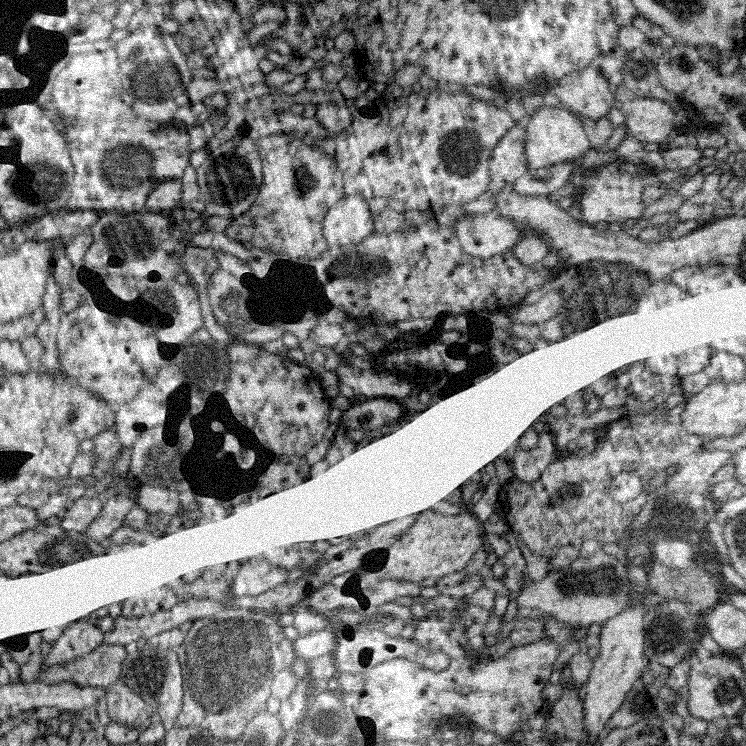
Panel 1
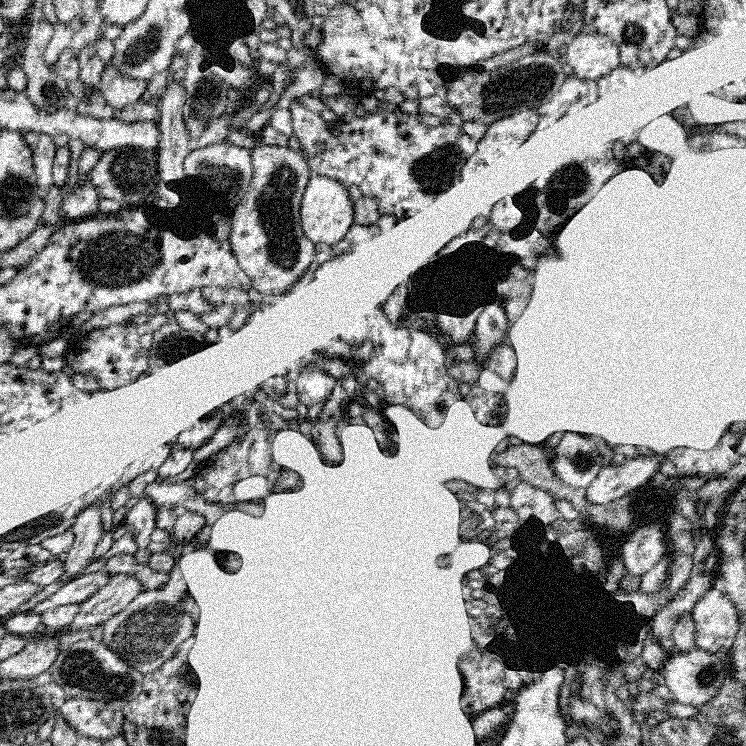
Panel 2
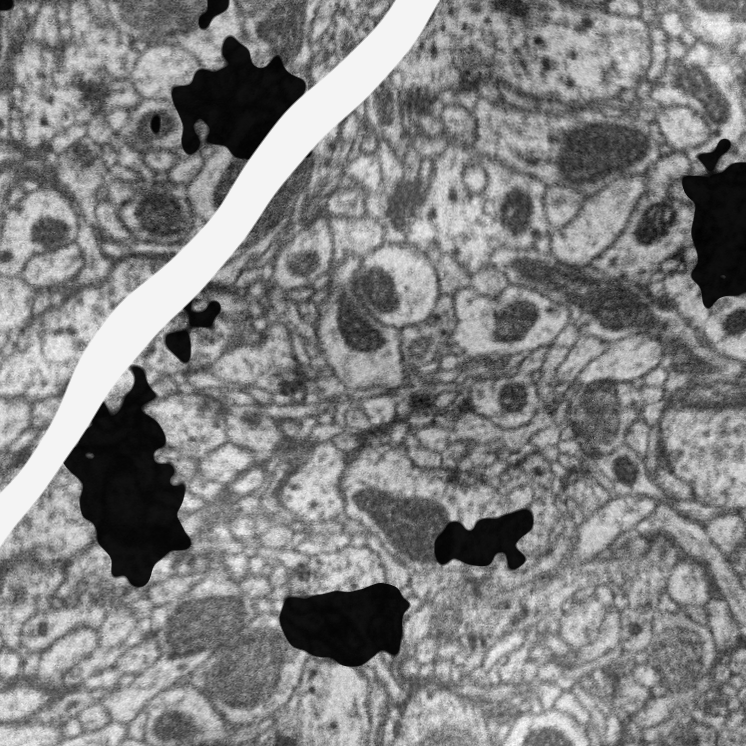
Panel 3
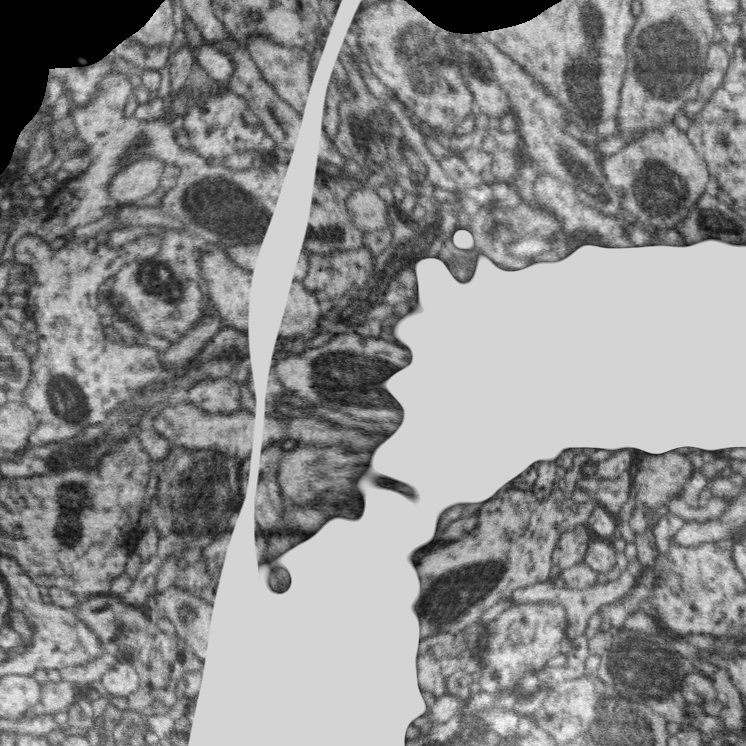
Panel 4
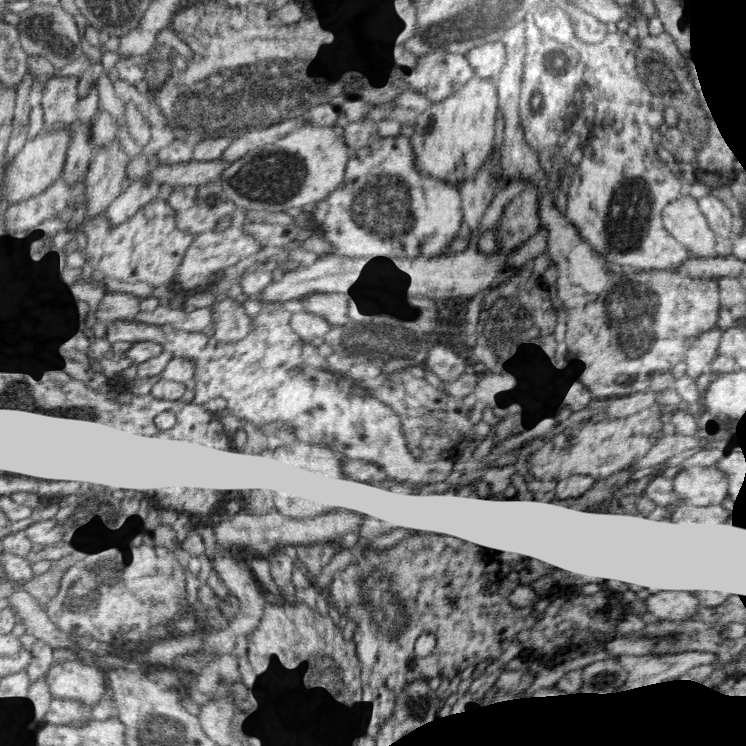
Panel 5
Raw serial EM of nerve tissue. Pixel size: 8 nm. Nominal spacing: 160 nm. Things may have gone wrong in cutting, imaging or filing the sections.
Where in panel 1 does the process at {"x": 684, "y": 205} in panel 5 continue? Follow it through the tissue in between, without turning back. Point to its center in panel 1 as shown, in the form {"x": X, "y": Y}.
{"x": 726, "y": 408}

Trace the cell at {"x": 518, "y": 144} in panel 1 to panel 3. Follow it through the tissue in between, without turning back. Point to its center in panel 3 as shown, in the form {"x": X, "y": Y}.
{"x": 563, "y": 203}

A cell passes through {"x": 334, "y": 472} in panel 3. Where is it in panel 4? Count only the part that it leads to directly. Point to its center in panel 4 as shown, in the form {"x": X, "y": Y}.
{"x": 570, "y": 547}

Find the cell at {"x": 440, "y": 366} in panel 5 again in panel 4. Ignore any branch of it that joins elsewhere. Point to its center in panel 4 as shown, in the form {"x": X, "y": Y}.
{"x": 265, "y": 506}

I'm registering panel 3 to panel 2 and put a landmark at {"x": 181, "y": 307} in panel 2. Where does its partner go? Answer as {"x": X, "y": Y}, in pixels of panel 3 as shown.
{"x": 262, "y": 383}

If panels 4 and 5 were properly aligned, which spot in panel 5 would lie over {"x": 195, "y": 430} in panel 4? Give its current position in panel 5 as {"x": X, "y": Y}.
{"x": 520, "y": 265}

